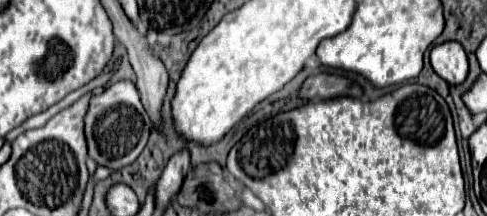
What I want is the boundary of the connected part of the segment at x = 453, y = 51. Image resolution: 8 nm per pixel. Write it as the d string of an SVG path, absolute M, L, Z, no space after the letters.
M446 41L436 45L430 51L430 61L434 71L446 79L450 85L458 85L468 75L468 59L466 51L458 41Z

